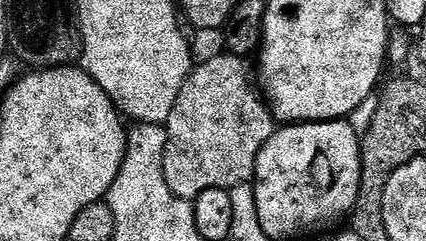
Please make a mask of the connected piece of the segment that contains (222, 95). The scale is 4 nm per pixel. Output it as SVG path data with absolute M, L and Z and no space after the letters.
M227 51L221 54L193 68L175 99L170 119L164 125L167 143L163 152L163 174L171 193L184 200L192 201L206 190L231 190L246 181L251 182L257 157L278 127L272 110L255 85L253 74L250 75L248 61Z

